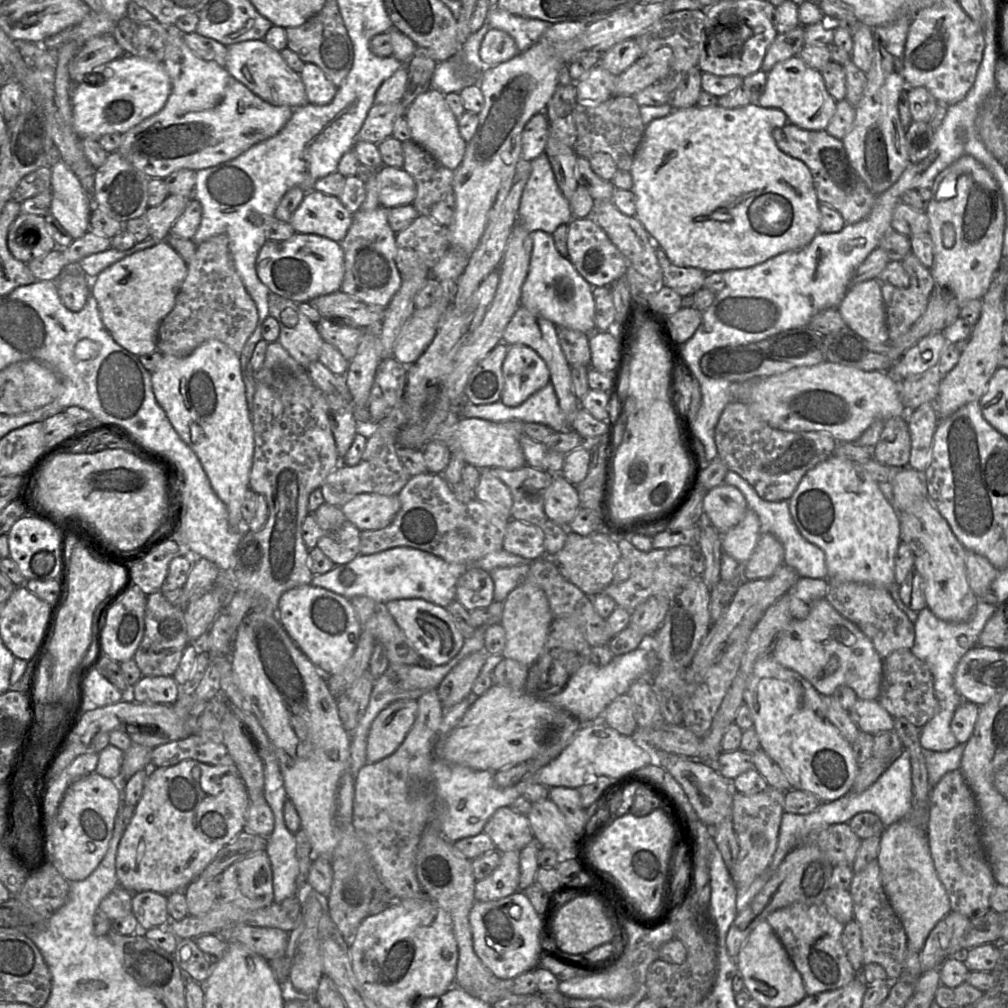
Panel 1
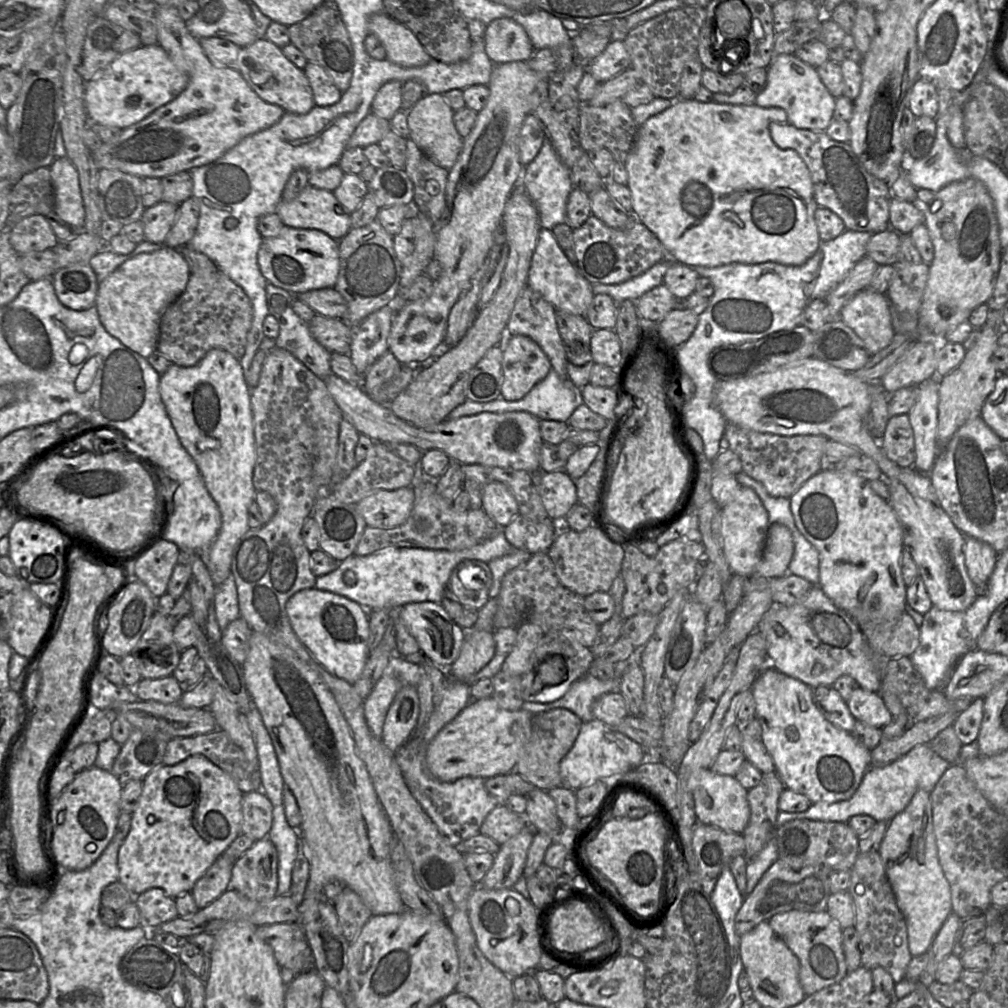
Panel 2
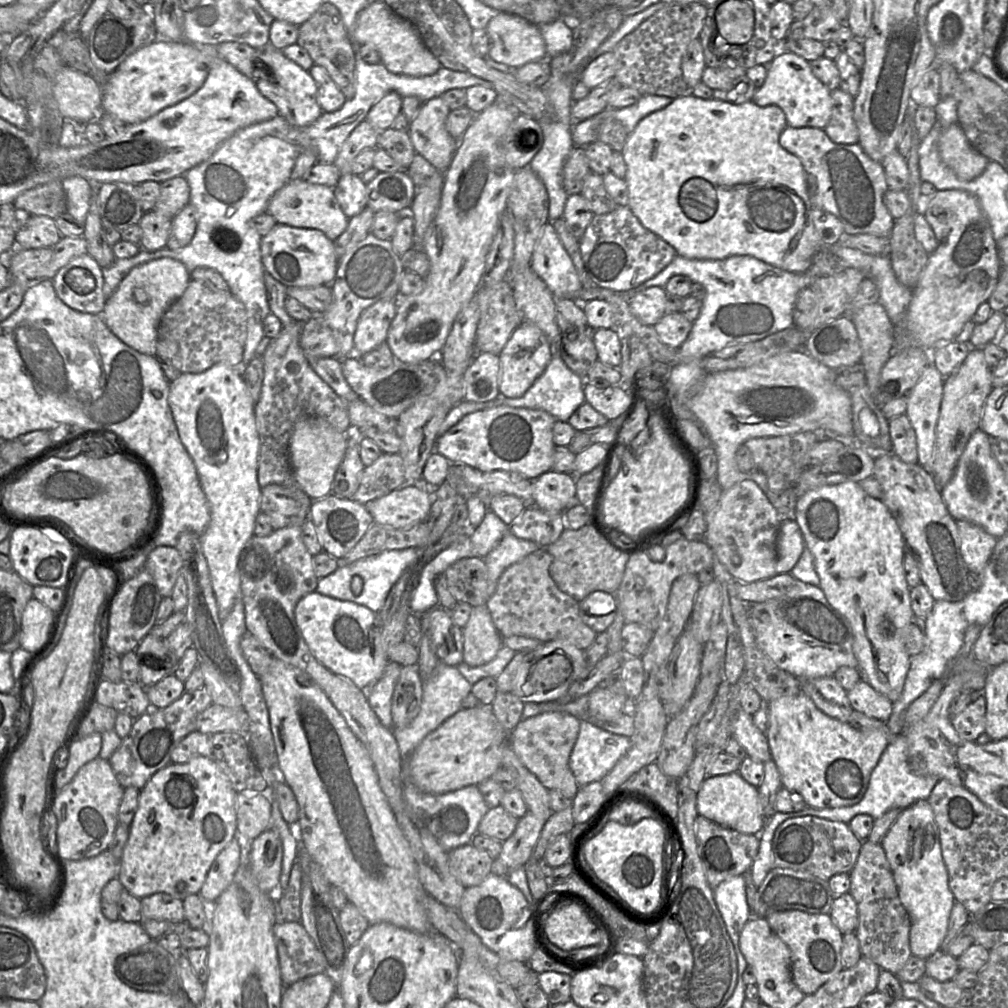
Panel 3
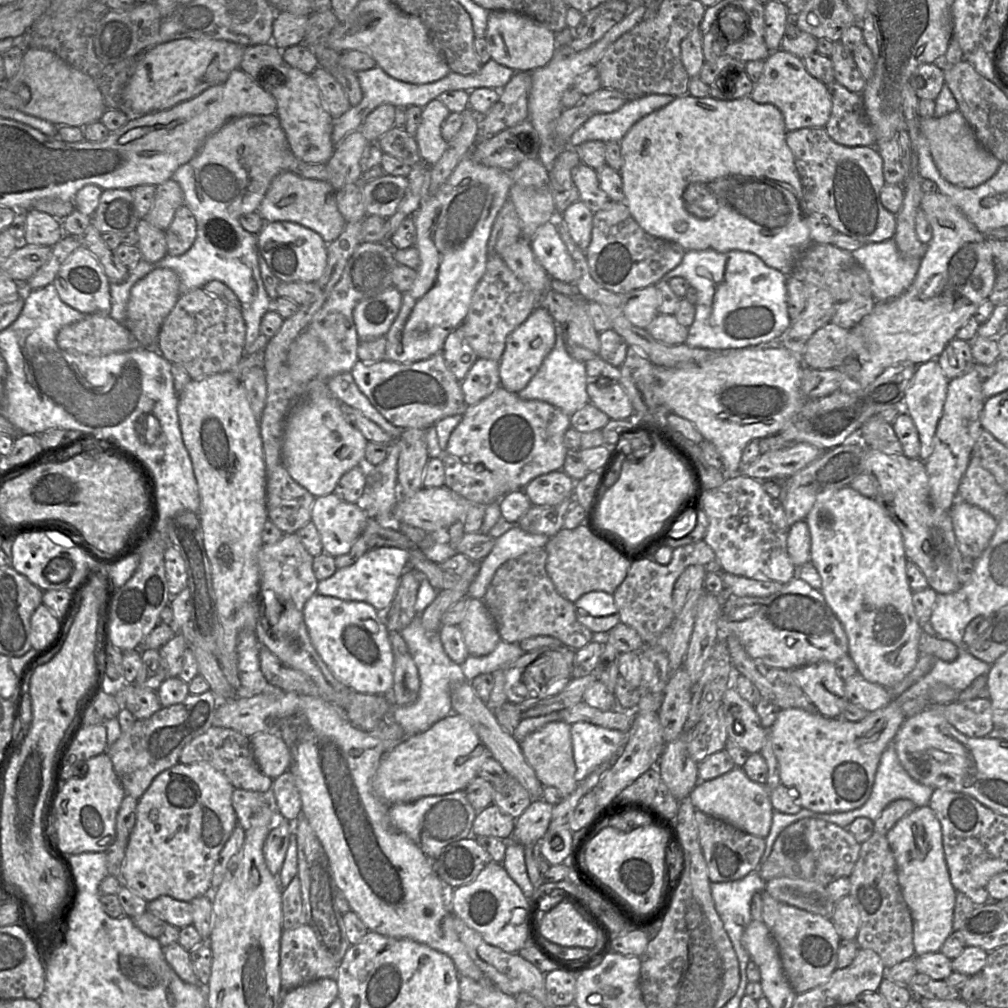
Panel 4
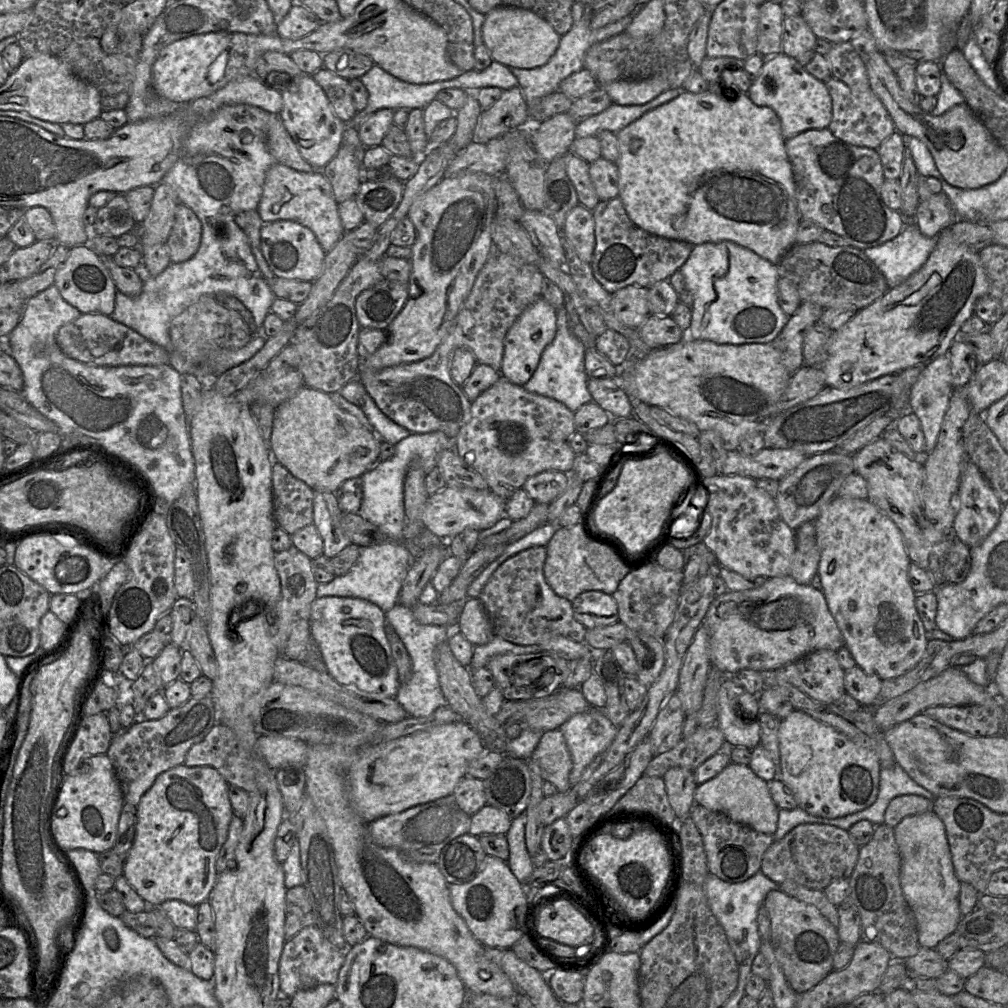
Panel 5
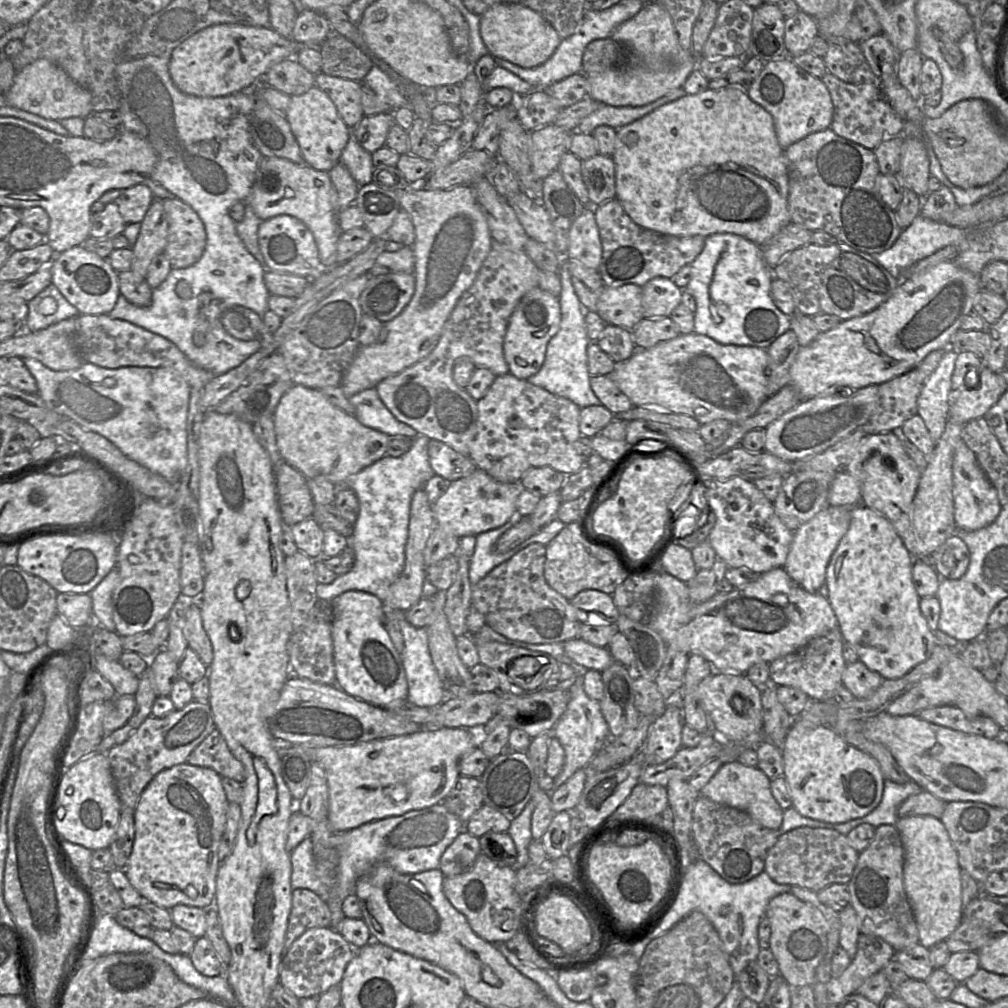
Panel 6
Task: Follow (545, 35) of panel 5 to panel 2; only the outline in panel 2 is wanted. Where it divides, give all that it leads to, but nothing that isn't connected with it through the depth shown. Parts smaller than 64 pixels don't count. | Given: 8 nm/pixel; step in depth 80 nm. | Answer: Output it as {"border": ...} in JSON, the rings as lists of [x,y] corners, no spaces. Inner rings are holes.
{"border":[[[508,17],[492,20],[484,40],[485,52],[494,63],[527,61],[536,51],[525,28]]]}

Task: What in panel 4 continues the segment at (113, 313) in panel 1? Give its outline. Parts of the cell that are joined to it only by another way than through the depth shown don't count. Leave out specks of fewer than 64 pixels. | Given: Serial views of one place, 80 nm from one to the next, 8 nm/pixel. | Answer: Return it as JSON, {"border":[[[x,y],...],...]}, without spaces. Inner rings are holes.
{"border":[[[168,268],[154,269],[133,285],[127,304],[127,317],[124,325],[141,347],[147,349],[157,347],[161,326],[180,296],[180,279],[176,272]]]}

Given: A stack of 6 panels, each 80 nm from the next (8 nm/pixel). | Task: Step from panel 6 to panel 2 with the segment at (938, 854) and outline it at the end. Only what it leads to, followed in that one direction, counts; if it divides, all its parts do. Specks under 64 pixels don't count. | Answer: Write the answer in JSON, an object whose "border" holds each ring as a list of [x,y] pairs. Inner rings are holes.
{"border":[[[917,790],[907,807],[889,821],[878,852],[897,906],[906,920],[909,952],[912,958],[919,956],[929,950],[952,913],[949,883],[938,859],[929,792]]]}

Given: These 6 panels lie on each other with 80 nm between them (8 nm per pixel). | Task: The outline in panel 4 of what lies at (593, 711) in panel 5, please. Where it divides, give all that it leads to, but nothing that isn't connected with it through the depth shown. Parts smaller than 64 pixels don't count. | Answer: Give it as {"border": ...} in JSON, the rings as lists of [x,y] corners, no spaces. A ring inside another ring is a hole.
{"border":[[[588,722],[571,725],[575,779],[584,780],[605,763],[611,763],[627,743],[628,732],[604,728]]]}

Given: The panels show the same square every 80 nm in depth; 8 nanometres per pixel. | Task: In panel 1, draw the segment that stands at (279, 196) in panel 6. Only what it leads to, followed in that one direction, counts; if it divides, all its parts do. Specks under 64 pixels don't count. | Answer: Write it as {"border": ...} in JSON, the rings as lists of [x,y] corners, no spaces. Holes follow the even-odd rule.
{"border":[[[311,190],[306,192],[288,223],[297,233],[316,234],[341,242],[352,220],[353,214],[338,197]]]}

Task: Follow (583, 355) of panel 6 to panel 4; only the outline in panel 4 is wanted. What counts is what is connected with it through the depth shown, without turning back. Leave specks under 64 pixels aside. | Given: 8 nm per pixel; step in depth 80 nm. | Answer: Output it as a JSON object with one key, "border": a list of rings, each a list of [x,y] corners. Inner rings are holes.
{"border":[[[556,324],[556,341],[528,385],[517,393],[523,400],[539,400],[553,405],[571,416],[589,402],[586,391],[588,377],[585,363],[573,359],[567,352],[562,335],[562,325]]]}

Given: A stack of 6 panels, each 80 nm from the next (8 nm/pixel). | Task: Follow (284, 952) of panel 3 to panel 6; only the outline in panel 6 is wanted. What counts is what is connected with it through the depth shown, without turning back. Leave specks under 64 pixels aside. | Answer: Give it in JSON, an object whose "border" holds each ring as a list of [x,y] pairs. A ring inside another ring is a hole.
{"border":[[[312,928],[298,937],[284,953],[279,970],[279,983],[298,999],[319,997],[333,986],[340,984],[344,971],[355,956],[353,948],[332,928]]]}

